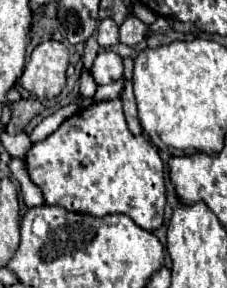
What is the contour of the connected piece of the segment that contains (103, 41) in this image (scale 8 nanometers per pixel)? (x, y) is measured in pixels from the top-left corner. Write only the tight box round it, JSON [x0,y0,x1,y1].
[98,18,120,48]

